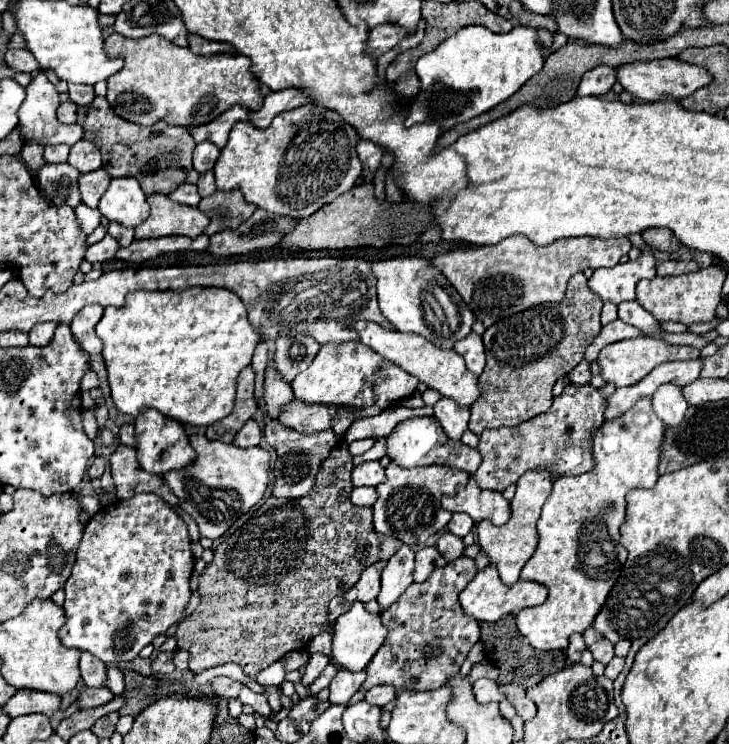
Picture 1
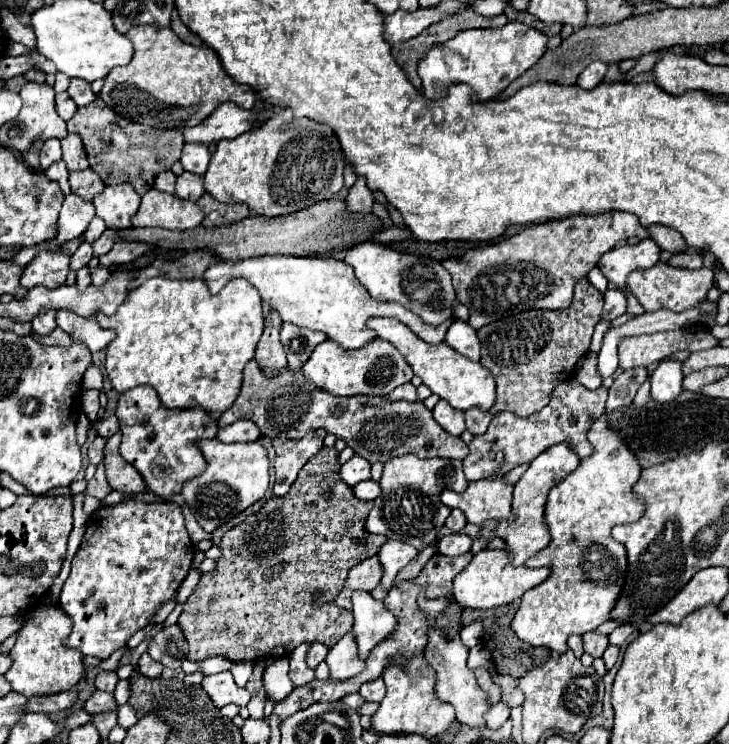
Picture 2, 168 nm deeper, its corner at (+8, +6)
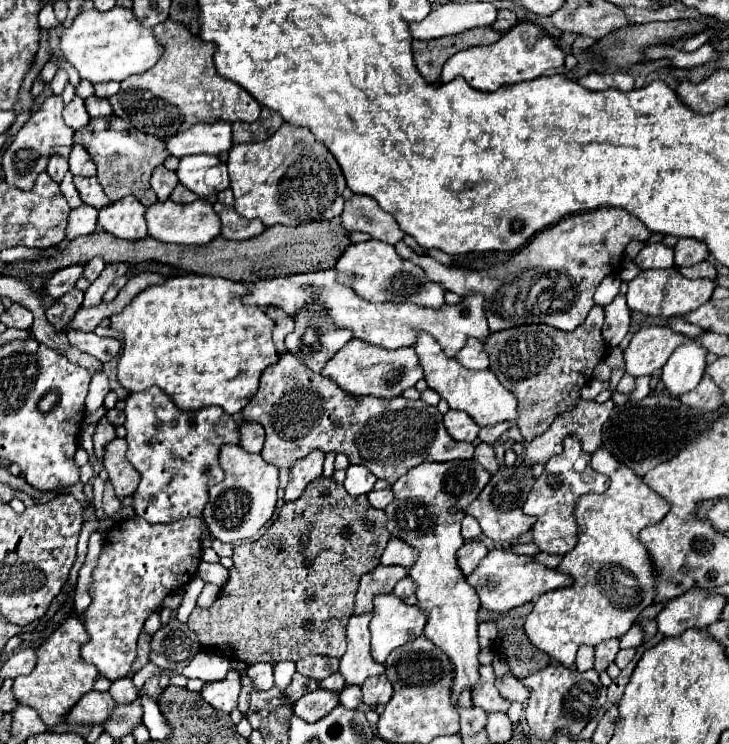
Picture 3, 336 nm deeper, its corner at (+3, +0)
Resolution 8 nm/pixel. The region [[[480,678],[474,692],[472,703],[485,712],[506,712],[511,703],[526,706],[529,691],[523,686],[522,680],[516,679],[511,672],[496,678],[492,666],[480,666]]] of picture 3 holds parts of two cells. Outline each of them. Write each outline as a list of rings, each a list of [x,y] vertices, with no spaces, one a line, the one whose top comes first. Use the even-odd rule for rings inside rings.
[[[480,666],[480,678],[474,692],[472,692],[472,703],[484,709],[485,712],[506,712],[511,702],[501,697],[499,690],[495,686],[495,672],[492,666]]]
[[[511,672],[496,678],[495,686],[501,697],[507,699],[511,703],[521,703],[526,706],[529,700],[529,691],[523,686],[522,680],[516,679]]]

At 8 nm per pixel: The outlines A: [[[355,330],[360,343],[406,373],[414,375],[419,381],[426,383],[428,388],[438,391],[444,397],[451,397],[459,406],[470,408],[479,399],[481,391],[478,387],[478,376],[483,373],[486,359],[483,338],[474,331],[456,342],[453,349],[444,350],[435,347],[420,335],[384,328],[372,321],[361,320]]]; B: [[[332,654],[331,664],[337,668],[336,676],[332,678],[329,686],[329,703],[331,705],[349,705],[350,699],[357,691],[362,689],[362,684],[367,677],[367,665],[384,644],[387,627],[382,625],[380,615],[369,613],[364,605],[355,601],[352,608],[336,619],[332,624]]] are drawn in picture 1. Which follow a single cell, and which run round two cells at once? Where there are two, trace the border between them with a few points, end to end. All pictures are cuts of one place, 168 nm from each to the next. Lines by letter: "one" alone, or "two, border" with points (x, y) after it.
A: two, border (452, 350), (462, 357), (465, 366), (477, 376)
B: two, border (337, 668), (346, 668), (353, 671), (365, 669)

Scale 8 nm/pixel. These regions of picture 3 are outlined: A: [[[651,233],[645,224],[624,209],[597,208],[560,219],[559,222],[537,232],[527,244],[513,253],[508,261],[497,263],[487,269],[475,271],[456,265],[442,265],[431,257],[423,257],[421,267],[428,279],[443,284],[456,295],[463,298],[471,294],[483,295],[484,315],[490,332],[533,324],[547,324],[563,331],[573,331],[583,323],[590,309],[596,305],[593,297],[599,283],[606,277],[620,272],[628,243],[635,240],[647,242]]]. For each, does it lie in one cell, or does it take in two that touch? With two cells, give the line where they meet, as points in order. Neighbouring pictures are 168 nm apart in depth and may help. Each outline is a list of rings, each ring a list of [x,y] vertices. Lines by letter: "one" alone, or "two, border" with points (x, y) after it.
A: one

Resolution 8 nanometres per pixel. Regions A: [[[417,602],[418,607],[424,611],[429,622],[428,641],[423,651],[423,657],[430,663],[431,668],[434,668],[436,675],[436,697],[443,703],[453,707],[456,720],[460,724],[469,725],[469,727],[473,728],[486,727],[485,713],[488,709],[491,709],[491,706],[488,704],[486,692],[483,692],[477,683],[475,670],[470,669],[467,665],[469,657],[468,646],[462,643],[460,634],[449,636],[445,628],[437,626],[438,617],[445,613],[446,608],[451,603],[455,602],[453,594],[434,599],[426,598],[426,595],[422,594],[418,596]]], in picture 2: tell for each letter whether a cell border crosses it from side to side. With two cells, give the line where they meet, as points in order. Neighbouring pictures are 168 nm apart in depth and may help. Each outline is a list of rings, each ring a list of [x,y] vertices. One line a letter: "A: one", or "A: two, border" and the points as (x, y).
A: one

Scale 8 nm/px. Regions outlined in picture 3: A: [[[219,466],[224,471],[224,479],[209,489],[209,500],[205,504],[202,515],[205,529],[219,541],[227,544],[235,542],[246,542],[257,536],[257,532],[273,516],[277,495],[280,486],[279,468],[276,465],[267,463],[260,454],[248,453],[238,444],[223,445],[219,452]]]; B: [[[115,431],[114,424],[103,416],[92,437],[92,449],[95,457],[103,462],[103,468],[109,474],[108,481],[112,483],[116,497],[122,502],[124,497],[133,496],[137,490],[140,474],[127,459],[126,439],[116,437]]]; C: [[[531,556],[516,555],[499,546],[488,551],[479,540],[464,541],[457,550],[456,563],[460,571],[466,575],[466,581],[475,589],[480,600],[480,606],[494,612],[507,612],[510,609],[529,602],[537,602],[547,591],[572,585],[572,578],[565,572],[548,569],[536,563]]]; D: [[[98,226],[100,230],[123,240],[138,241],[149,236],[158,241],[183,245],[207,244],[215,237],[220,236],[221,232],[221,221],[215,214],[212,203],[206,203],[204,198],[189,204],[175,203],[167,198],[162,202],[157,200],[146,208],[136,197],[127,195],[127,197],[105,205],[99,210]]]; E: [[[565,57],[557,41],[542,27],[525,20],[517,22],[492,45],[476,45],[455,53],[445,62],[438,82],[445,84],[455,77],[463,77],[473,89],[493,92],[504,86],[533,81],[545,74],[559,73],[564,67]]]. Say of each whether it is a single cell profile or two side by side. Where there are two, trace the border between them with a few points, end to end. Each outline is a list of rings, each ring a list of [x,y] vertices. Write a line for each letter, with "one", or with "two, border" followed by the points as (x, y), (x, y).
A: one
B: two, border (116, 438), (113, 438), (104, 449), (103, 461)
C: two, border (488, 551), (477, 564), (466, 576)
D: two, border (146, 208), (143, 218), (148, 235)
E: one

